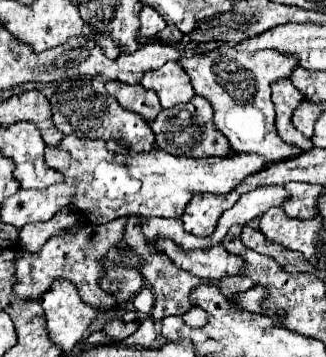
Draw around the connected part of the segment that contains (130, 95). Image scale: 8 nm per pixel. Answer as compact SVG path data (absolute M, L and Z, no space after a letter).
M108 81L106 89L110 95L118 99L118 103L122 103L122 107L138 115L144 115L144 119L148 119L150 125L154 123L152 119L162 111L158 95L150 89L144 89L142 85L126 85L118 81Z

